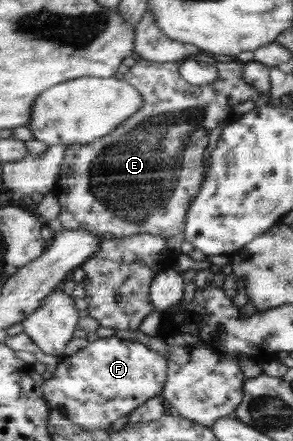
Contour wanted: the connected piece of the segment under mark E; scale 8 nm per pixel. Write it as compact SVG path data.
M141 59L134 67L123 69L121 77L126 84L137 88L144 97L139 111L117 127L111 134L95 139L88 144L67 146L59 177L53 192L61 207L59 221L63 229L85 228L101 237L119 239L130 235L149 234L183 235L186 230L187 214L194 199L201 193L203 179L207 175L207 155L211 156L211 132L221 122L232 118L232 109L239 103L263 101L258 89L243 81L241 61L214 63L218 70L217 82L196 85L181 78L180 65L187 60L168 63Z

